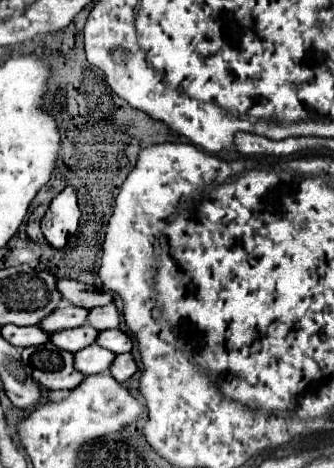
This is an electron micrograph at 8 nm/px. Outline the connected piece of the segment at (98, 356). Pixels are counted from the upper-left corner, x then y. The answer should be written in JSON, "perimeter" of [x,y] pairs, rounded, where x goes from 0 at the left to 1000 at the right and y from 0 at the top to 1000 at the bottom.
{"perimeter":[[[278,733],[272,741],[254,741],[249,750],[225,754],[225,784],[249,801],[278,801],[278,797],[320,797],[326,784],[338,780],[344,754],[326,746],[308,746],[302,737]]]}

